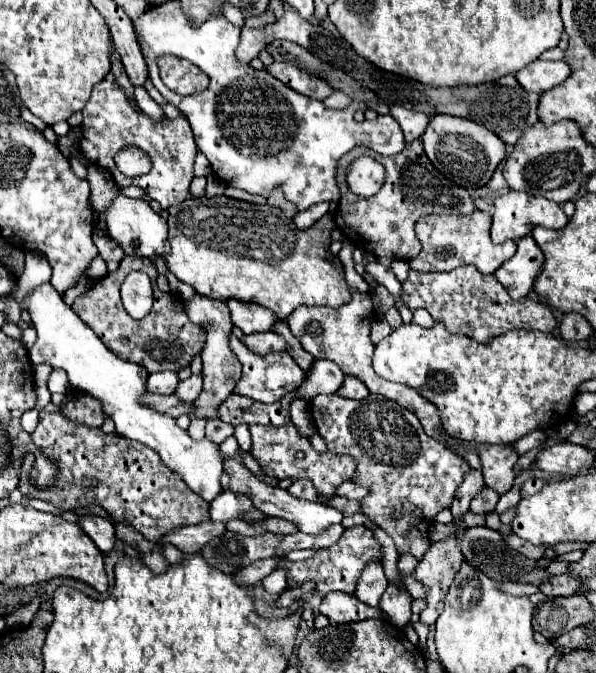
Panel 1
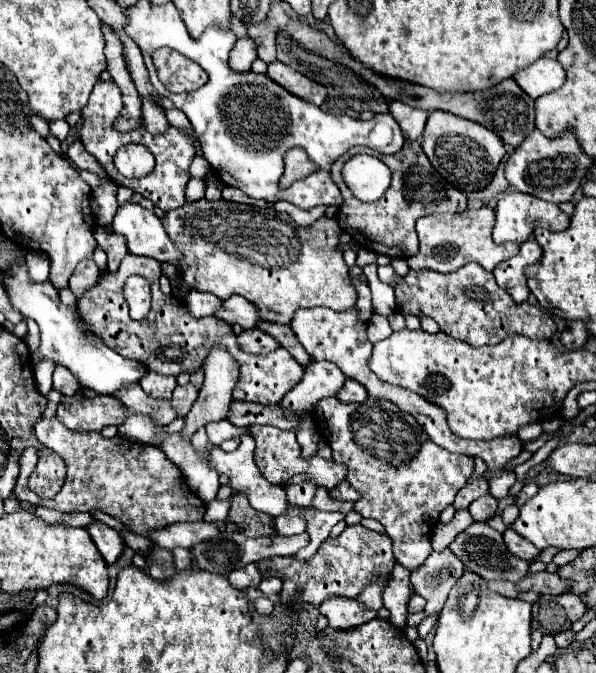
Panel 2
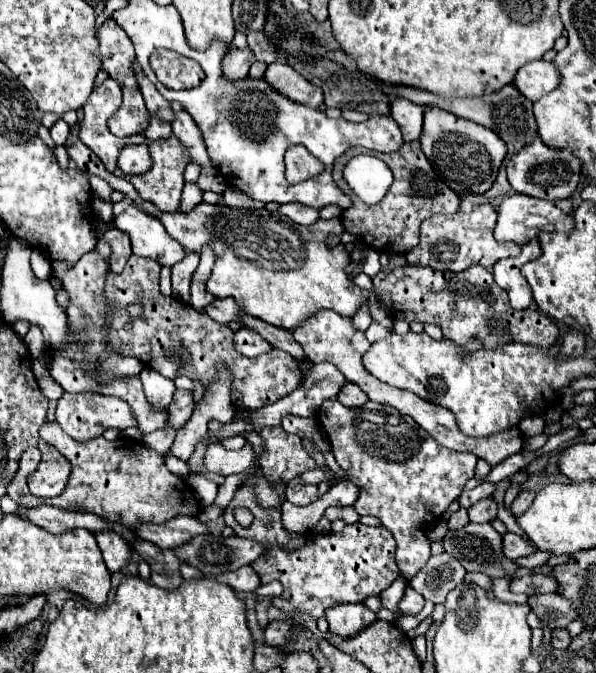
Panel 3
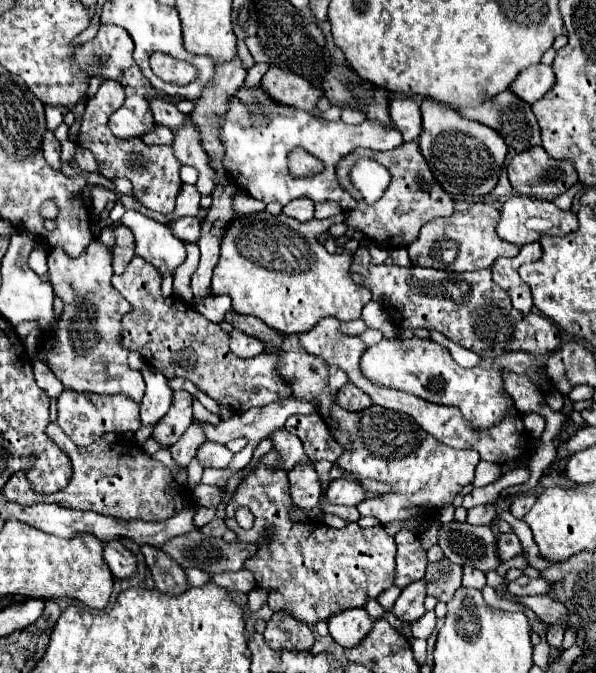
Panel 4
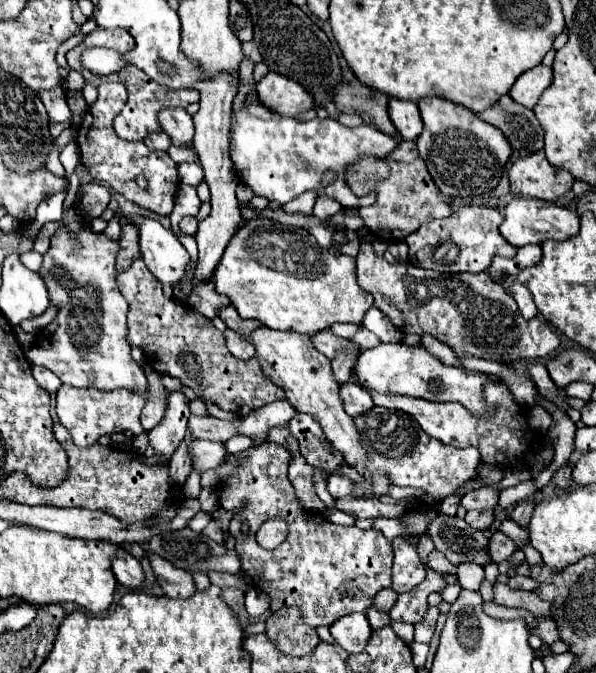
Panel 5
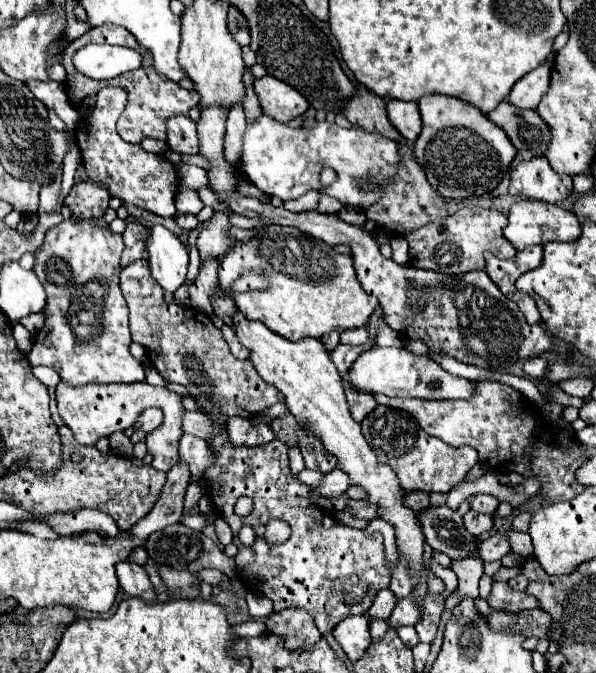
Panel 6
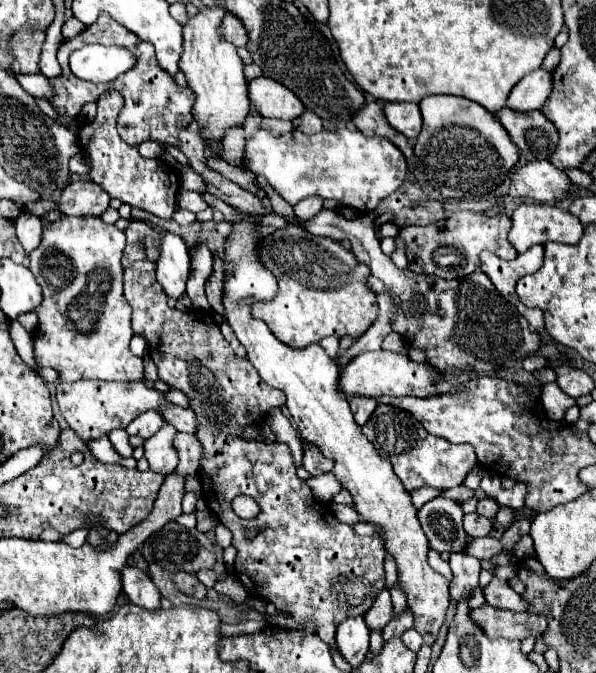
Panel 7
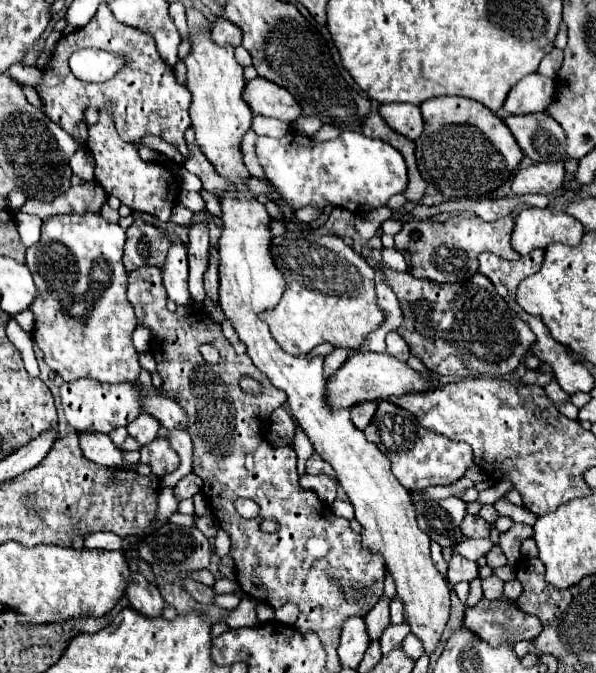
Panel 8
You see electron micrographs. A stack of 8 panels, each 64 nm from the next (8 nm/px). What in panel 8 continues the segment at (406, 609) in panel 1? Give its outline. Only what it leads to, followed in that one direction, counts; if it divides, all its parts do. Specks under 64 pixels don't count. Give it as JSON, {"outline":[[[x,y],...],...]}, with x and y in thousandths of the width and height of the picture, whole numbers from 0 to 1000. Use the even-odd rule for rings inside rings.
{"outline":[[[644,886],[631,895],[631,900],[611,915],[611,924],[614,924],[614,933],[617,933],[617,945],[624,951],[634,951],[644,939],[644,933],[654,927],[654,903],[651,903],[654,892]]]}

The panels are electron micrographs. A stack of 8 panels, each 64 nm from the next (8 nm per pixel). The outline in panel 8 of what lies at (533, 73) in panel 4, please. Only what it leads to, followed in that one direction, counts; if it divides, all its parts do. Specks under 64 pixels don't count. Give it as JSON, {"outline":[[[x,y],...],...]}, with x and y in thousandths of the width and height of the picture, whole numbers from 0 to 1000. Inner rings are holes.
{"outline":[[[903,107],[879,113],[852,140],[846,166],[852,169],[889,169],[913,166],[930,143],[930,119],[906,113]]]}

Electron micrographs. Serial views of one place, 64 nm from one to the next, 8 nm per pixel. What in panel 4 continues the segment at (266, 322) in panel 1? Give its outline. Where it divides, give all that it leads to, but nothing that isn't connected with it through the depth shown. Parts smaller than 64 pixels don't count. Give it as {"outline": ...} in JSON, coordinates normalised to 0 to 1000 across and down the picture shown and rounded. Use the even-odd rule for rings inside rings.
{"outline":[[[349,440],[349,446],[336,446],[336,452],[329,452],[329,446],[326,446],[322,455],[336,467],[342,467],[349,475],[369,481],[379,475],[379,464],[389,461],[389,446],[386,446],[386,440]]]}

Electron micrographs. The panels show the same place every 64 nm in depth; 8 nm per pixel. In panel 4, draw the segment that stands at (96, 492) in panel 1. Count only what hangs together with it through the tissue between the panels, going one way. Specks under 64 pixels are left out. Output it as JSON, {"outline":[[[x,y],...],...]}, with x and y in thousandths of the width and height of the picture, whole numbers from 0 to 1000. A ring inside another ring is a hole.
{"outline":[[[84,627],[77,645],[97,666],[117,681],[121,686],[121,710],[114,722],[94,734],[67,737],[54,731],[39,700],[20,706],[3,725],[3,734],[17,746],[30,746],[40,752],[64,749],[64,746],[91,746],[101,752],[117,752],[131,758],[154,758],[174,767],[188,767],[198,773],[282,773],[295,761],[322,752],[322,737],[317,737],[307,722],[302,722],[285,698],[258,684],[255,675],[242,672],[225,654],[198,654],[191,660],[178,660],[171,651],[151,663],[128,663],[121,654],[104,642],[94,627]]]}

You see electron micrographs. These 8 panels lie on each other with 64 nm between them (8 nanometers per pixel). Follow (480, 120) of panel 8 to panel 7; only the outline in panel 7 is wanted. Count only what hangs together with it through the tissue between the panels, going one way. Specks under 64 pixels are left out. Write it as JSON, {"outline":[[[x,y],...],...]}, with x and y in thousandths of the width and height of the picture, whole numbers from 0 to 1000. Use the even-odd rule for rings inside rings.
{"outline":[[[718,143],[708,146],[705,166],[711,184],[695,217],[698,253],[742,294],[802,294],[849,267],[869,238],[869,220],[819,163],[768,143]]]}

